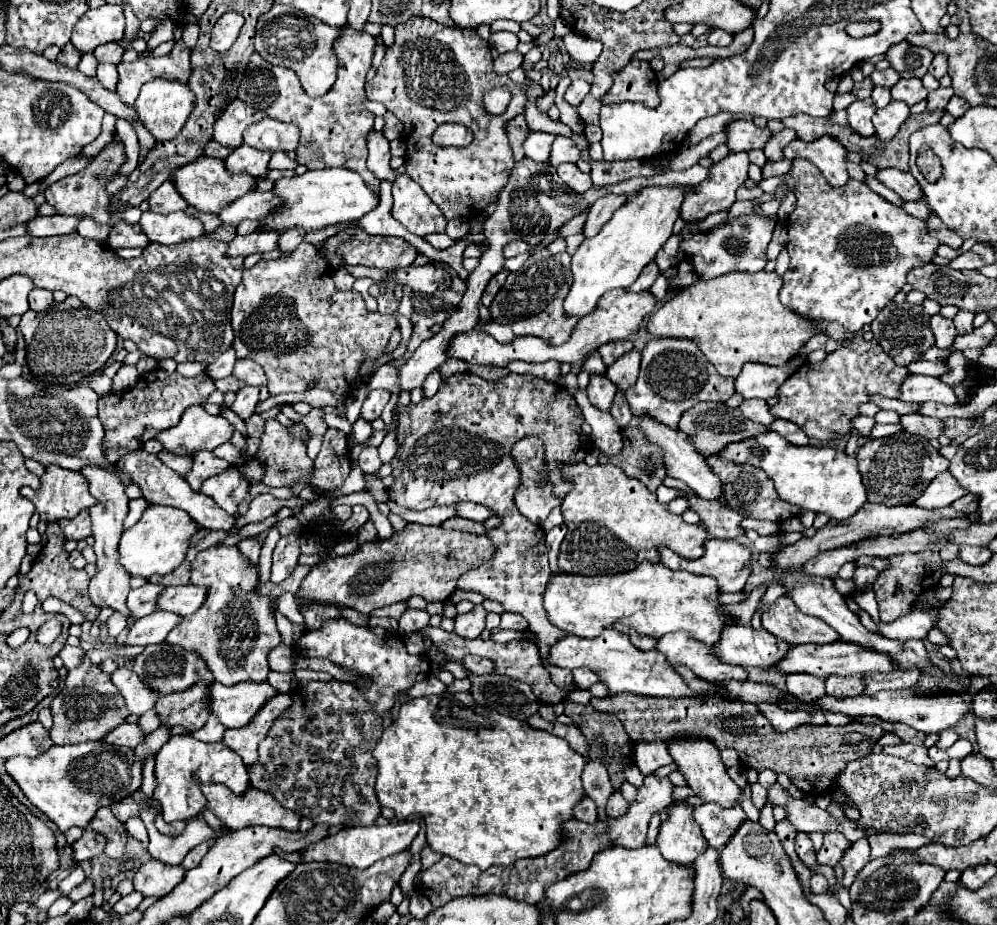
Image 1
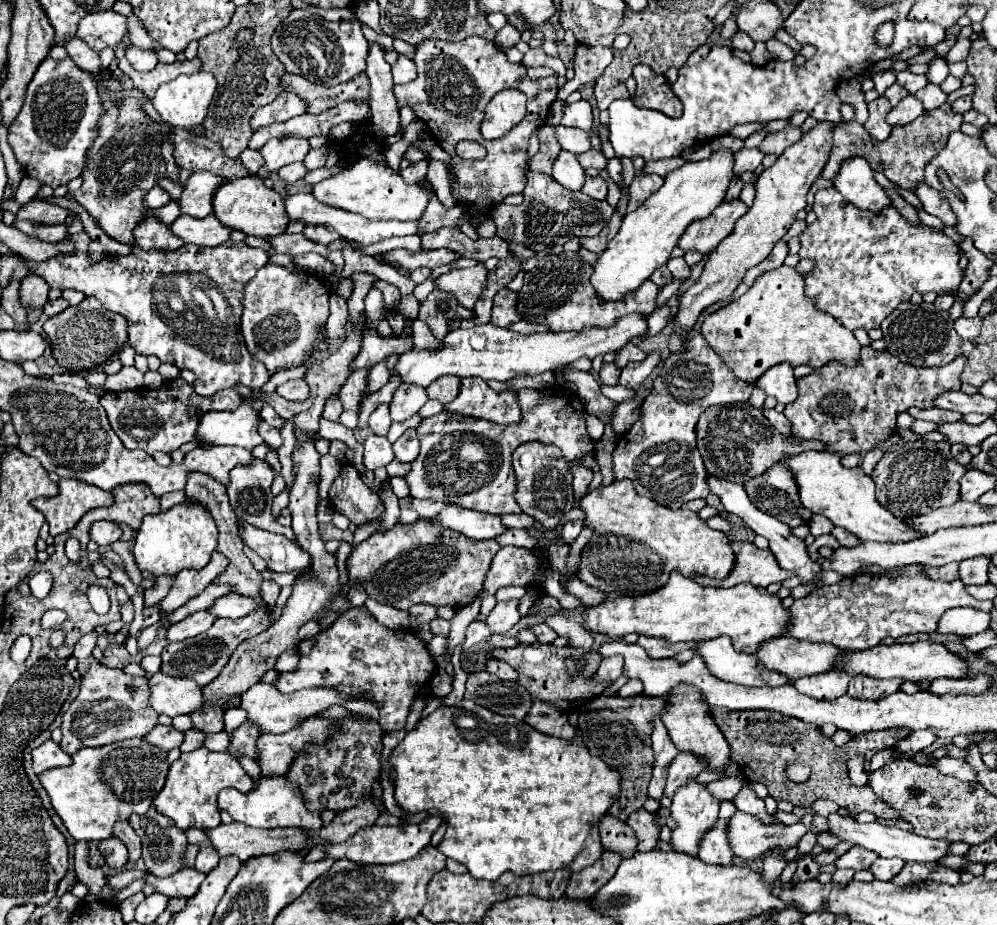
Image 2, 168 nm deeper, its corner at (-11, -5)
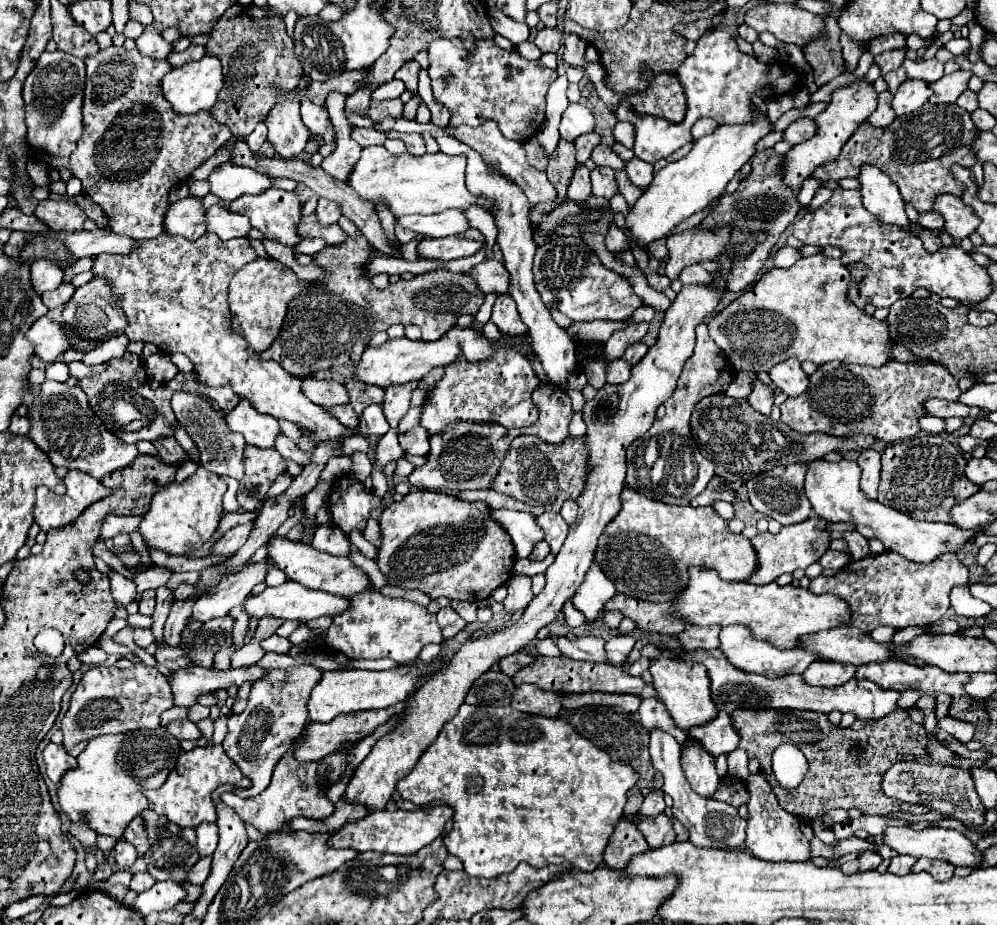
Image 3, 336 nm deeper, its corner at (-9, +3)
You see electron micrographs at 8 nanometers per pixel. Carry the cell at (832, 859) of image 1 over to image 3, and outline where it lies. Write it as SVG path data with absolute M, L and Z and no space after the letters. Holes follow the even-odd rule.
M862 852L860 854L860 870L876 870L882 864L882 856L876 852Z

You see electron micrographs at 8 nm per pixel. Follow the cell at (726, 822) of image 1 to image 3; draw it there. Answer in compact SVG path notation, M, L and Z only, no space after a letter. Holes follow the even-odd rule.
M762 768L756 774L750 774L746 780L750 802L748 802L748 828L746 828L746 848L760 860L770 862L806 862L810 860L810 842L800 830L800 820L780 808Z

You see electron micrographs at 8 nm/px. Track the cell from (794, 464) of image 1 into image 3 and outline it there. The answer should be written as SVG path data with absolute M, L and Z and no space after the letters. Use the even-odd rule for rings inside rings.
M814 460L806 474L806 496L812 504L812 510L828 522L856 524L862 536L878 538L886 546L886 550L892 550L904 556L906 560L918 564L928 564L936 560L936 556L942 556L946 552L958 554L974 538L972 532L976 532L976 528L964 530L964 528L956 528L954 524L914 520L898 512L896 508L888 508L880 502L870 502L860 490L860 474L862 470L854 460L840 460L840 462Z

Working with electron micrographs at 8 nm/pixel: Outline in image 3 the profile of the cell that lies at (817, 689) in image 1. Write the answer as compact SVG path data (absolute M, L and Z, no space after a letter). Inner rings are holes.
M816 660L806 668L806 672L802 676L808 684L832 688L832 686L846 684L850 678L854 678L854 674L856 674L856 666L852 666L852 664Z

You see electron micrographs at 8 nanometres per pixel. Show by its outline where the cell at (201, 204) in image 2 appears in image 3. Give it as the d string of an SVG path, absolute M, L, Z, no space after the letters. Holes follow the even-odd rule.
M224 162L218 166L210 178L210 192L222 200L236 200L244 194L260 194L272 188L274 178L268 174L256 172L246 166L238 166L234 162Z

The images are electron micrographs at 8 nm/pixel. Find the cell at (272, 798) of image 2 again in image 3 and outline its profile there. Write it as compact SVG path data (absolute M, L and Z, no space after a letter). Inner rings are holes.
M290 748L274 768L270 786L256 798L242 800L232 792L222 794L222 802L230 806L246 824L252 824L262 834L276 834L296 816L304 818L328 818L334 812L334 804L326 798L324 778L318 774L318 762L298 762L294 748Z

